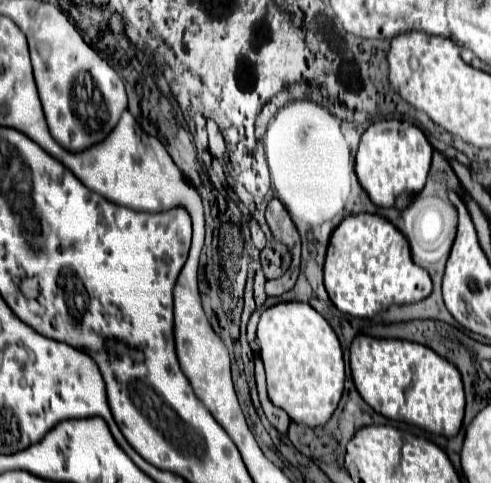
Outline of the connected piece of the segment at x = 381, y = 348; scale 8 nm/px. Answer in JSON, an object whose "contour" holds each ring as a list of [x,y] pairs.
{"contour":[[[359,335],[351,343],[351,375],[365,403],[383,417],[407,421],[443,437],[455,437],[459,433],[465,411],[461,375],[433,349],[403,339]]]}

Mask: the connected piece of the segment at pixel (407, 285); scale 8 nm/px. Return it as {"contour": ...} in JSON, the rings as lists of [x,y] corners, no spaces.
{"contour":[[[357,213],[343,219],[331,235],[325,257],[325,289],[341,313],[371,319],[391,305],[429,297],[433,283],[429,273],[413,263],[407,239],[389,219],[375,213]]]}

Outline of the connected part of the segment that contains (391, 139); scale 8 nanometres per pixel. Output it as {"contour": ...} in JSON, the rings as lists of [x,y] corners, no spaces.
{"contour":[[[397,119],[377,121],[369,125],[369,129],[361,137],[355,159],[355,173],[361,187],[367,191],[375,205],[393,207],[403,191],[421,191],[425,187],[431,159],[433,147],[429,145],[427,137],[419,127]]]}

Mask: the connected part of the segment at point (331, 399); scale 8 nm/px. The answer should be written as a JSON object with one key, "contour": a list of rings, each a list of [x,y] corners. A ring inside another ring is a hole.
{"contour":[[[279,303],[263,311],[257,341],[261,345],[267,391],[273,405],[281,407],[293,423],[307,427],[325,425],[339,405],[345,382],[341,343],[329,323],[307,303]]]}

